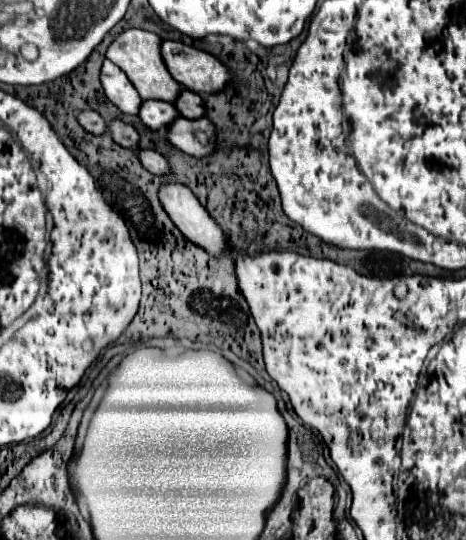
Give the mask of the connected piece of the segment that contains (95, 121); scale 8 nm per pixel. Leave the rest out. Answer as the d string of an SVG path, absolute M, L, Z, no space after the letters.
M82 111L78 115L78 121L80 125L88 131L88 133L94 133L94 135L104 135L106 129L108 129L108 123L102 119L100 113L96 111Z

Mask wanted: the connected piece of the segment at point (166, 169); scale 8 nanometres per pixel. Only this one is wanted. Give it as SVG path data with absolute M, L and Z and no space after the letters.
M138 149L138 155L140 155L144 167L146 167L150 173L154 173L154 175L168 175L168 173L172 171L170 165L168 165L168 161L166 161L160 153L156 153L156 151Z

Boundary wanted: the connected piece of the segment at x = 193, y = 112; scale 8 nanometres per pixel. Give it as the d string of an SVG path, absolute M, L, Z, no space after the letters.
M182 89L180 97L178 97L178 101L174 105L180 111L180 115L186 117L186 119L200 119L200 117L206 115L204 99L200 95L188 91L188 89Z

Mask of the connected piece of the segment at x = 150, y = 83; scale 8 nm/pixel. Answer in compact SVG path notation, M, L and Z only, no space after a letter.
M128 29L124 31L122 35L118 35L112 45L108 47L108 53L106 57L116 63L126 75L128 79L132 81L132 85L138 89L140 97L144 101L148 99L160 99L160 101L176 101L176 93L180 93L180 85L178 81L172 79L172 75L168 73L164 61L162 61L162 55L160 55L160 43L162 39L150 31L144 31L144 29Z

